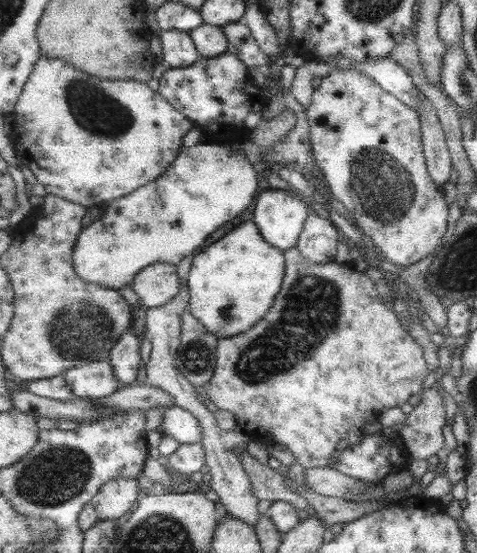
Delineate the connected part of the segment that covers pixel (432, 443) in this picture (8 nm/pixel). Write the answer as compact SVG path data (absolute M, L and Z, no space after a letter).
M435 384L426 387L421 401L407 415L400 432L400 443L411 459L437 455L445 445L445 396Z

